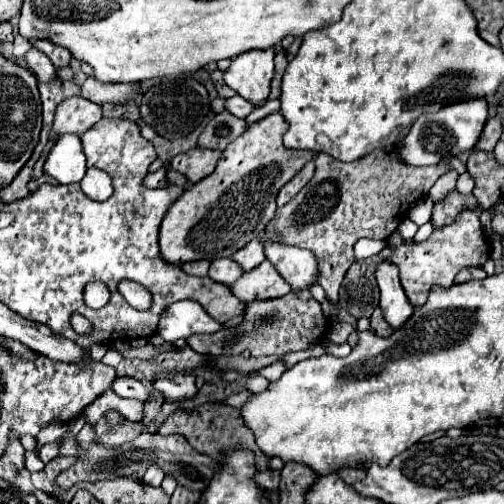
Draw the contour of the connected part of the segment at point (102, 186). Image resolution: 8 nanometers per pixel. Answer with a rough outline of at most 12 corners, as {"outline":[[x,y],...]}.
{"outline":[[88,168],[80,186],[92,200],[112,196],[112,180],[104,170]]}

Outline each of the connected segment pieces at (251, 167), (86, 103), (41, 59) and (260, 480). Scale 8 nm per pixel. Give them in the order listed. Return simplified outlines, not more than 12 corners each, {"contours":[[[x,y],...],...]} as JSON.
{"contours":[[[280,112],[228,144],[160,226],[184,264],[262,234],[314,156],[282,146]],[[86,98],[56,108],[52,134],[84,134],[102,118]],[[32,48],[26,54],[30,70],[42,82],[56,80],[48,56]],[[264,470],[254,476],[260,488],[276,490],[278,470]]]}

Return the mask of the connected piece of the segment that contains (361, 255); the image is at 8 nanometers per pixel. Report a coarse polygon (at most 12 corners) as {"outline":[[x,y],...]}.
{"outline":[[382,240],[356,242],[358,260],[380,254],[386,248]]}

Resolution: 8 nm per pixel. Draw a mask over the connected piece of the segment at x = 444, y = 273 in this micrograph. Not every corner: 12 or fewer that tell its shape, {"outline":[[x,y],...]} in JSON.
{"outline":[[464,210],[420,244],[388,238],[412,306],[490,258],[478,214]]}

